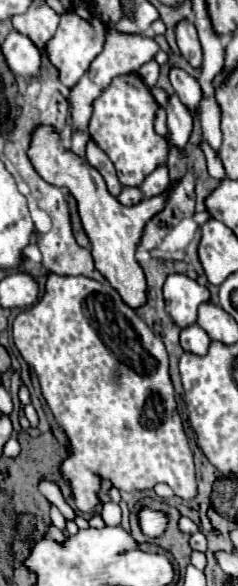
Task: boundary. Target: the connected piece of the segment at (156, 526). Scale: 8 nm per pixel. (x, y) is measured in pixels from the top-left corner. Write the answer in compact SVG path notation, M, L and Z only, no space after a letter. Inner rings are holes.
M142 507L138 511L138 525L146 537L160 537L166 531L168 525L168 513L160 509L150 509Z

